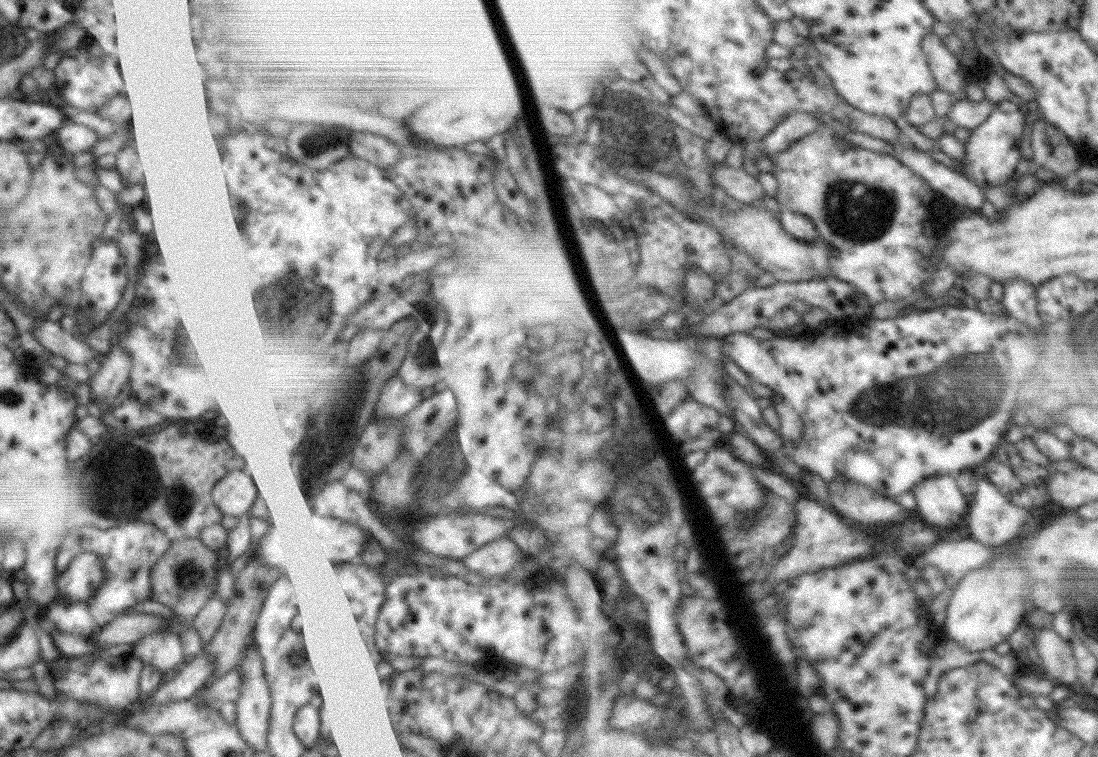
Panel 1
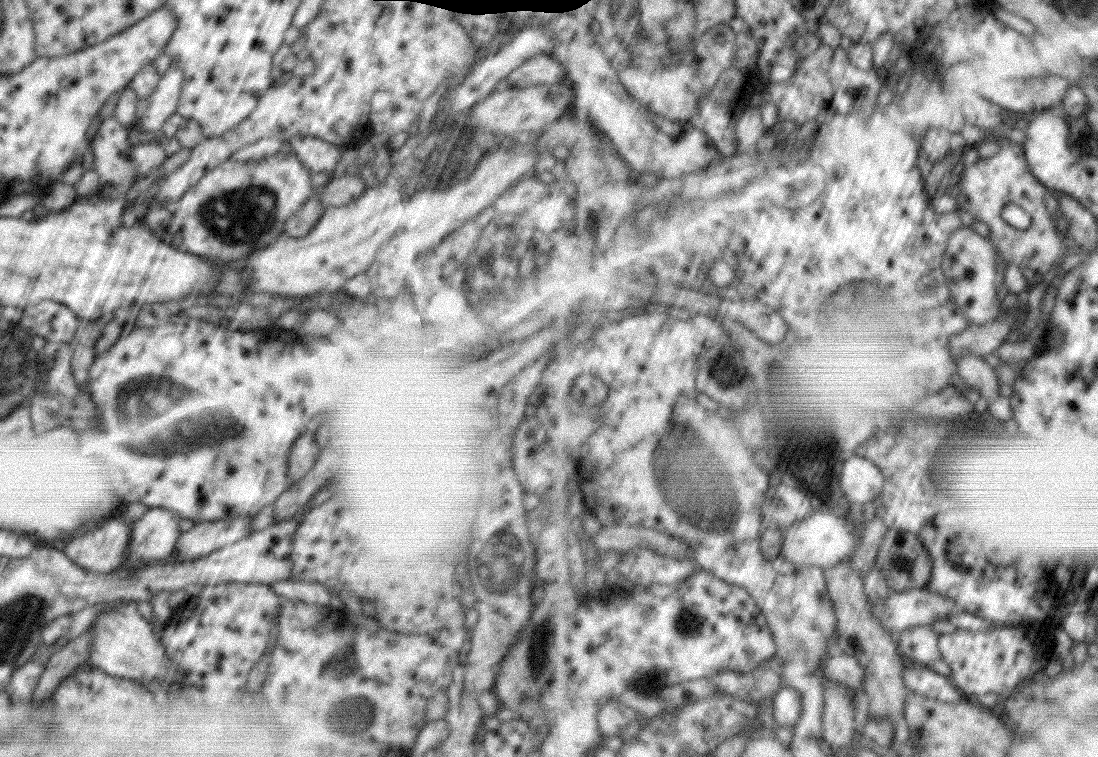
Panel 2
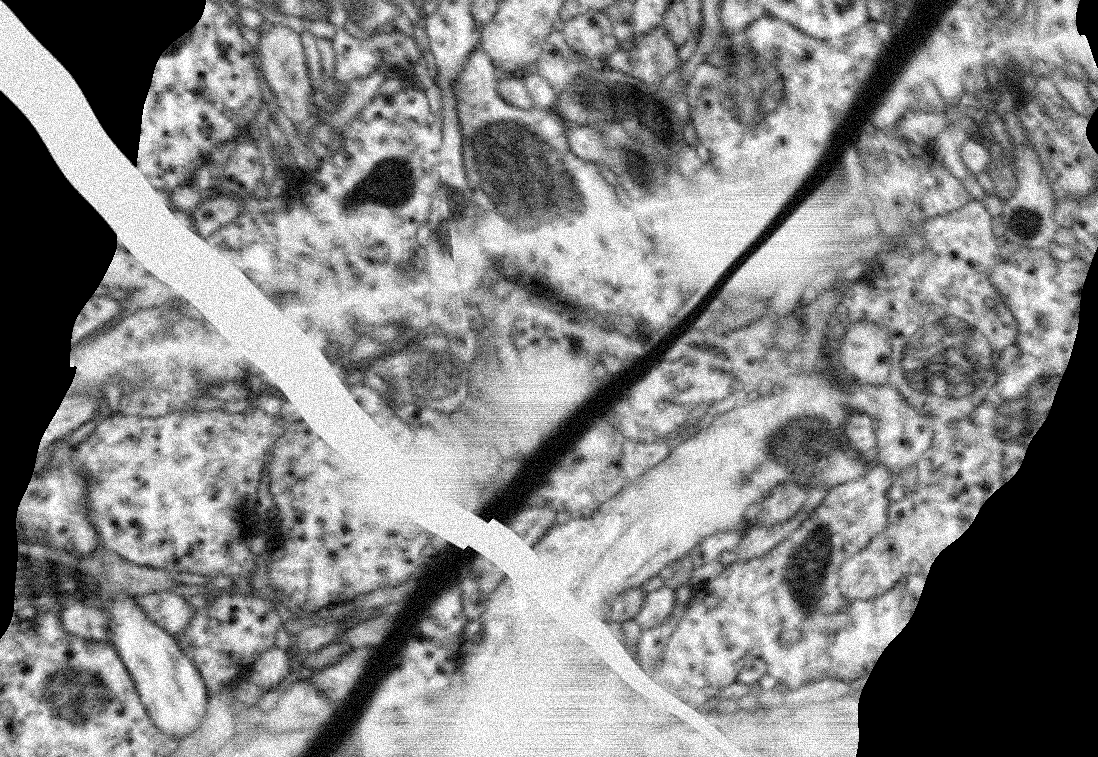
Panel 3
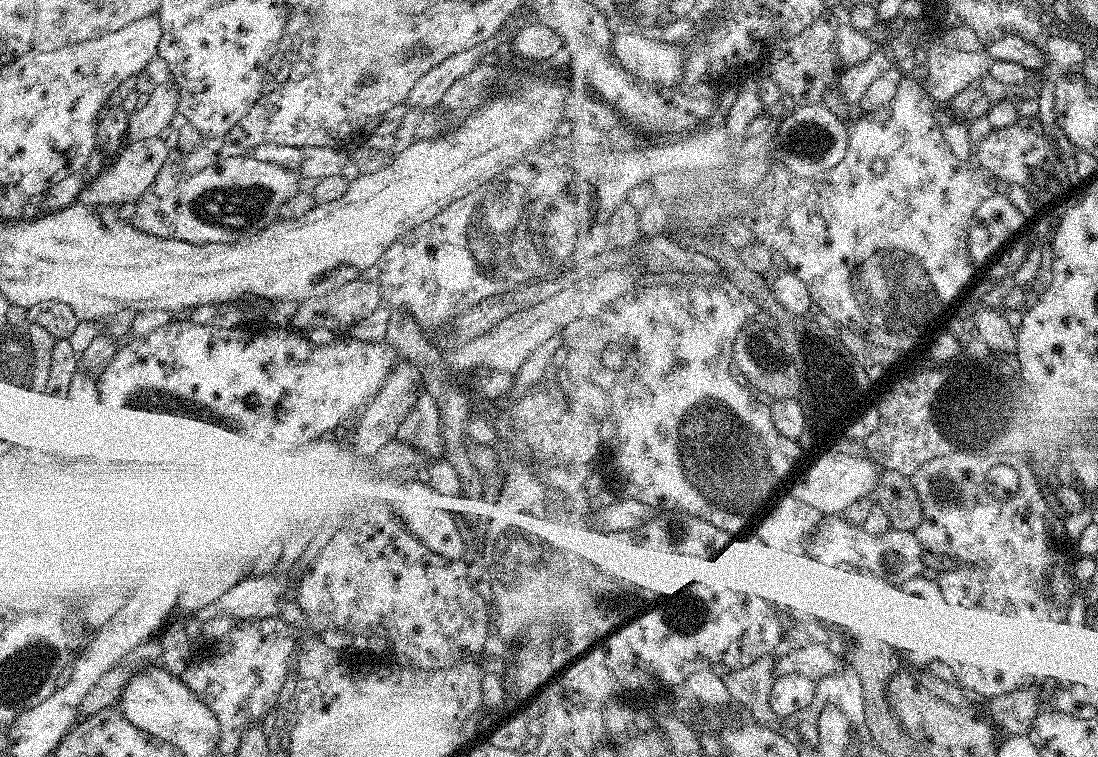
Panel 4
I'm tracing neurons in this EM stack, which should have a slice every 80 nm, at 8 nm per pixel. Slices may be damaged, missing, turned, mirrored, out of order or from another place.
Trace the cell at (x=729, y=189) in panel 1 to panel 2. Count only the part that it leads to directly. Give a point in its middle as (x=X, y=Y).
(x=340, y=190)

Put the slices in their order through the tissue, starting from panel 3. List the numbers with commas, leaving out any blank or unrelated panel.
3, 4, 2, 1

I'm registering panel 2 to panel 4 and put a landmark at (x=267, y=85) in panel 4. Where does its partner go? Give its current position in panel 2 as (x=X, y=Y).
(x=270, y=81)

